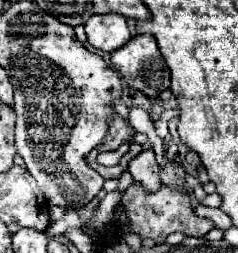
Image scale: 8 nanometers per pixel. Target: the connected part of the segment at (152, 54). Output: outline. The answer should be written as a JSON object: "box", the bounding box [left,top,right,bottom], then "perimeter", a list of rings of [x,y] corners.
{"box":[111,34,171,98],"perimeter":[[[139,34],[123,48],[111,52],[111,62],[123,80],[147,98],[157,98],[169,88],[171,72],[151,34]]]}

